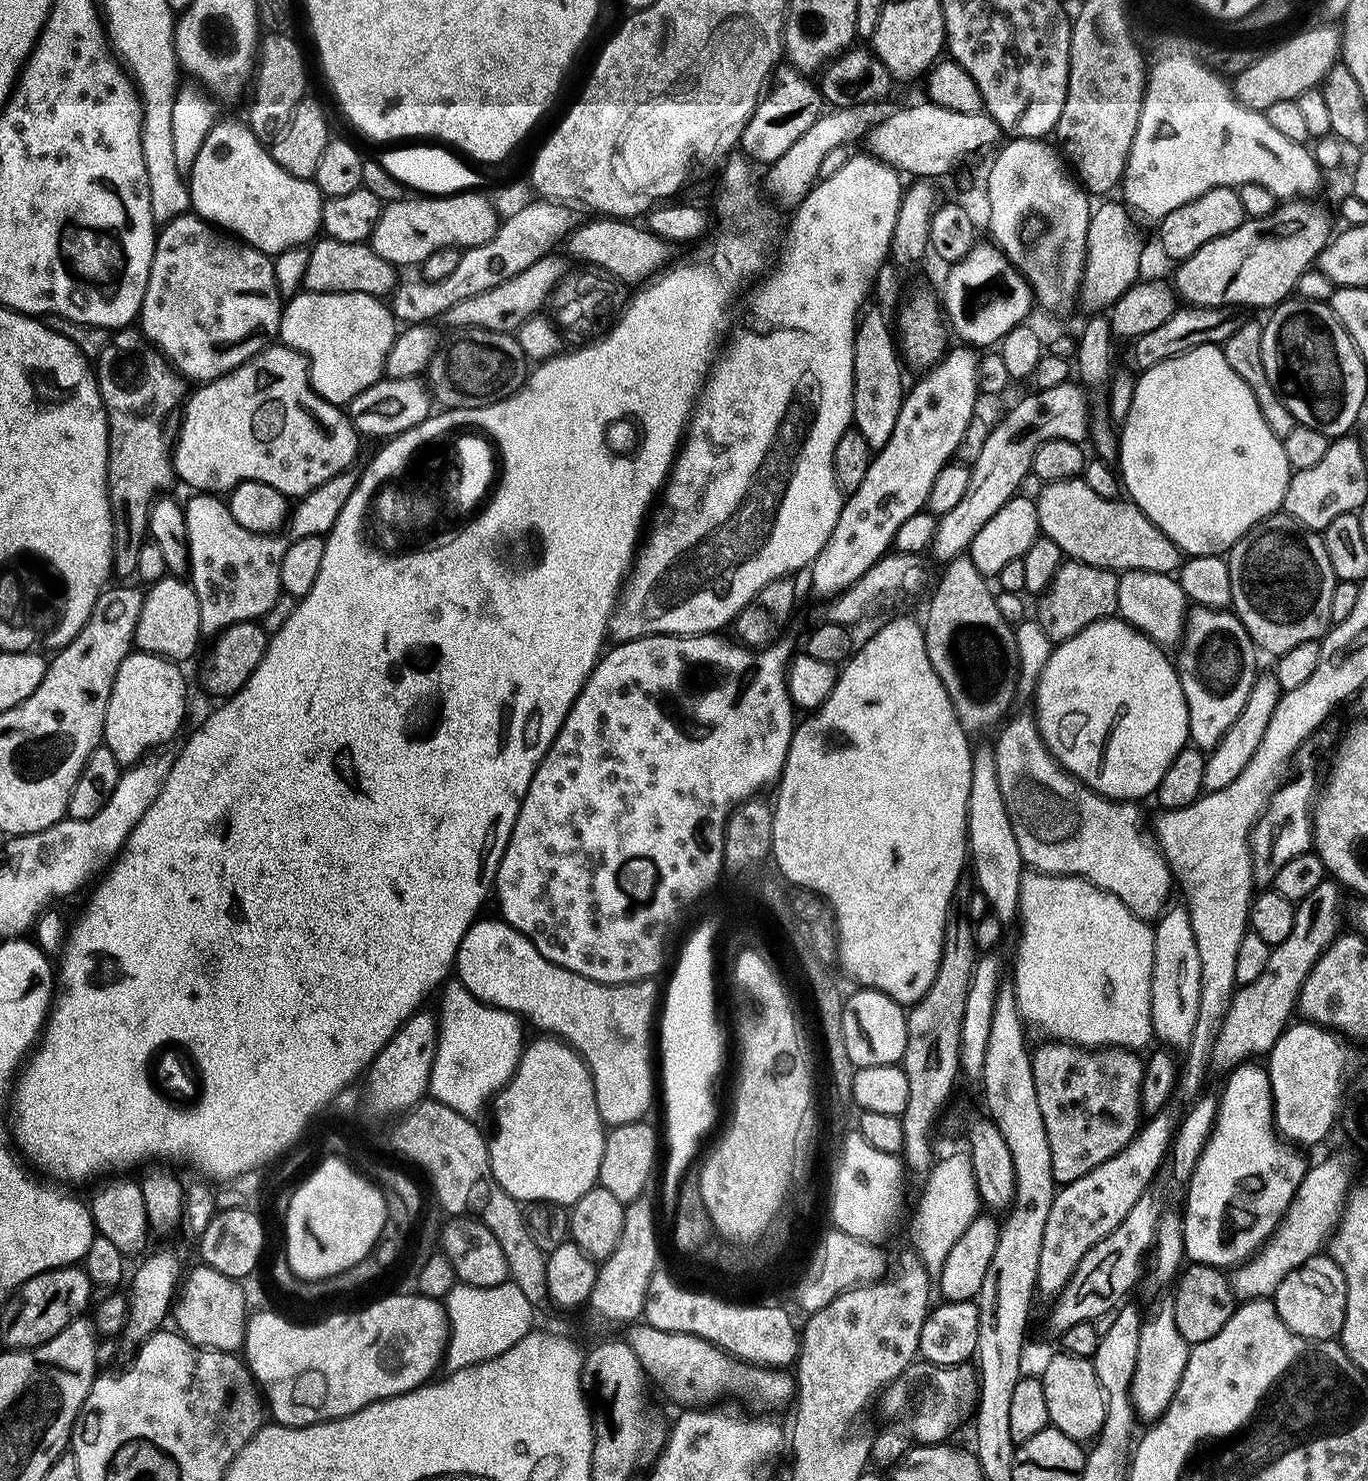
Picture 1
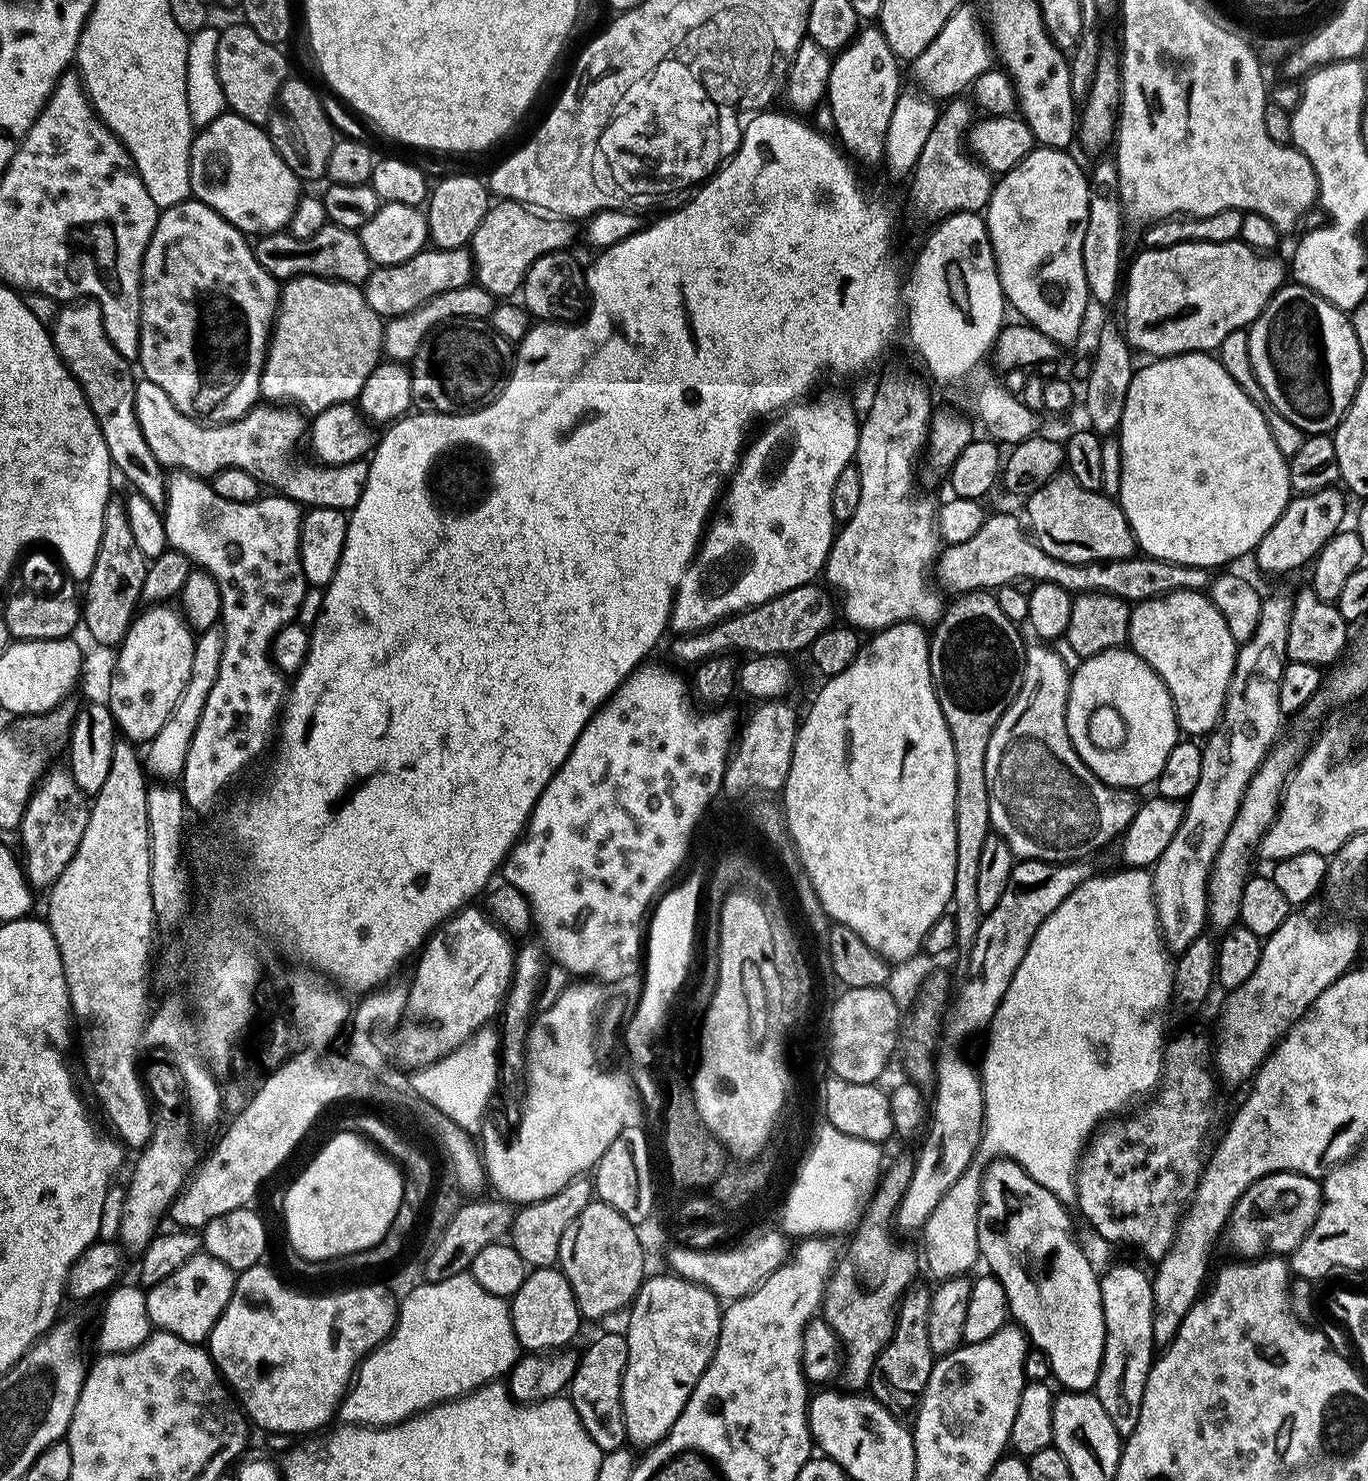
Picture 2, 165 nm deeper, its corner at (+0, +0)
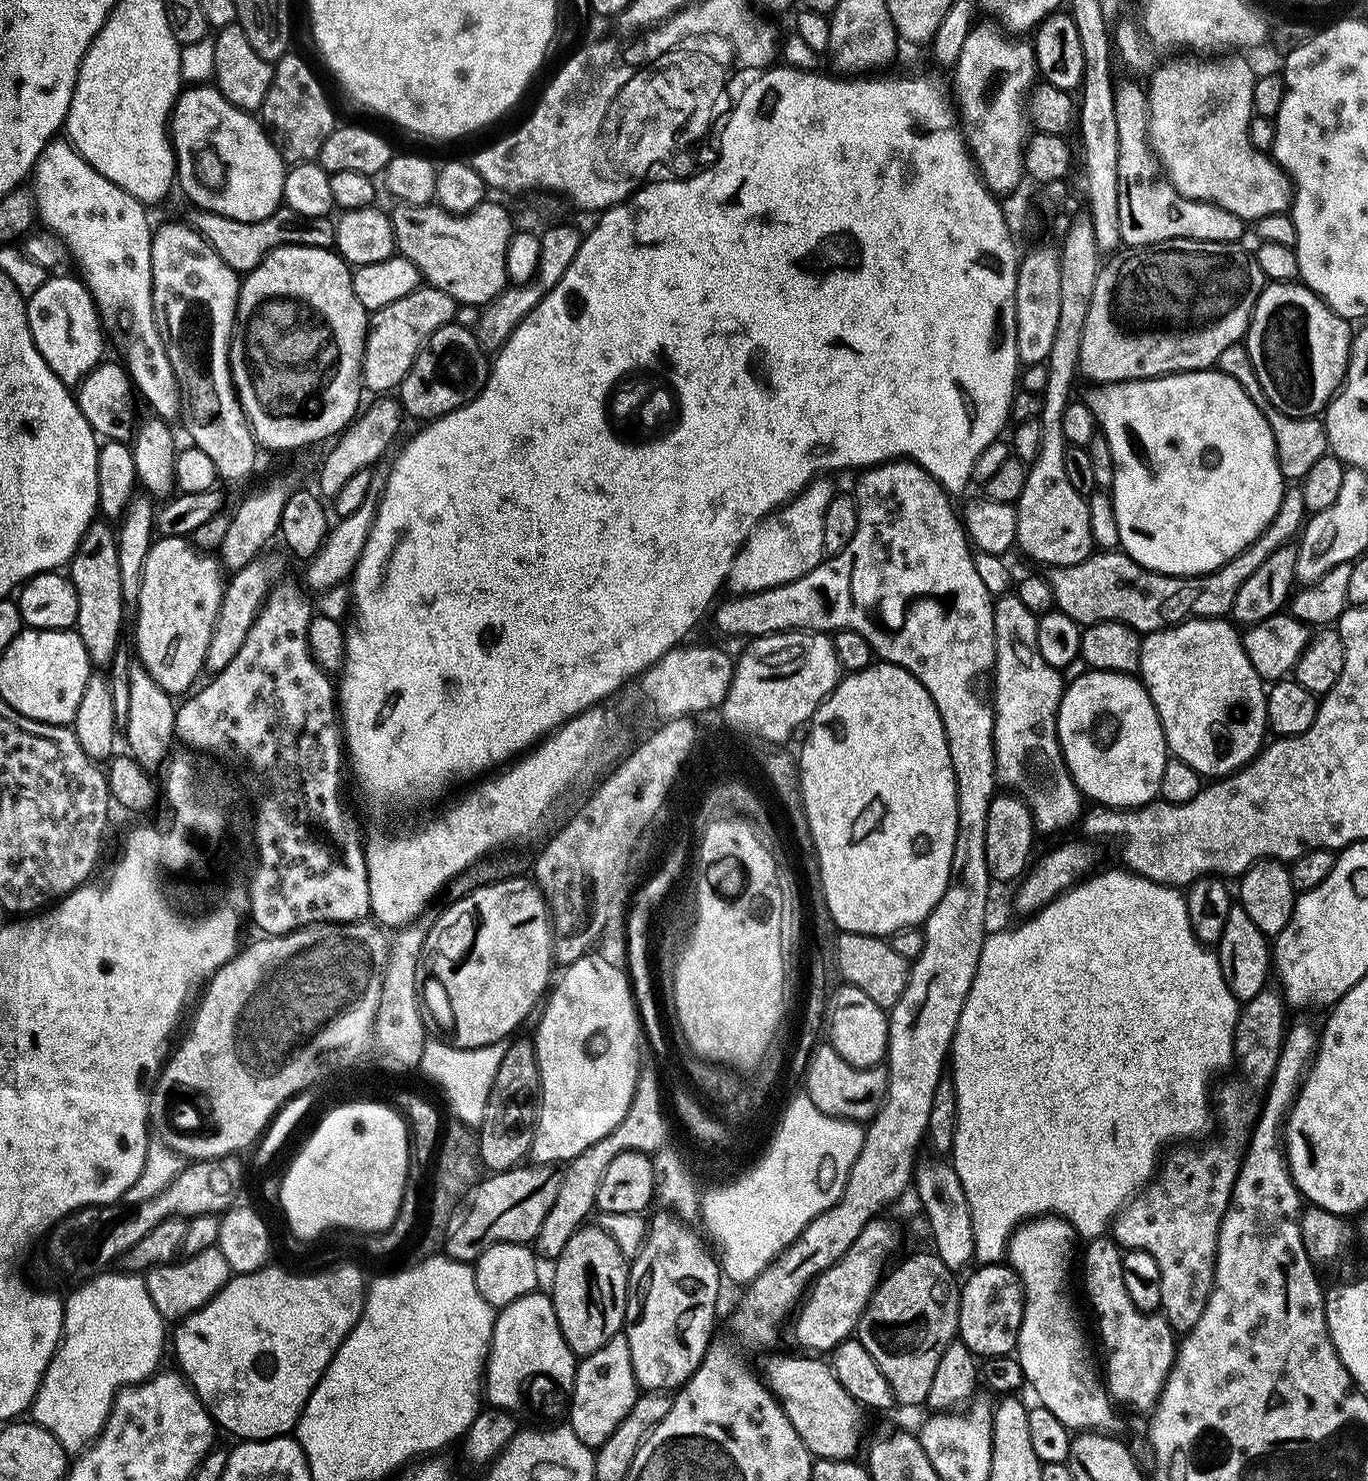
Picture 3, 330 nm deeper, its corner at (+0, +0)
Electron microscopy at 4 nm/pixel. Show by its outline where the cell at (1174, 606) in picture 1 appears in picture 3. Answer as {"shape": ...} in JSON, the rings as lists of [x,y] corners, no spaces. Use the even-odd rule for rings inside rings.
{"shape":[[[1189,618],[1161,632],[1147,633],[1140,646],[1138,676],[1154,702],[1169,753],[1186,762],[1202,778],[1227,778],[1239,772],[1260,755],[1266,744],[1266,681],[1254,670],[1241,633],[1236,631],[1237,625],[1224,618]]]}

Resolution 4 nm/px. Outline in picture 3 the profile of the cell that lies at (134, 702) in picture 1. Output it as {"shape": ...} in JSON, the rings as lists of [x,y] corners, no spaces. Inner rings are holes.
{"shape":[[[163,536],[153,539],[141,568],[138,606],[140,613],[136,616],[135,655],[154,682],[165,692],[187,693],[192,683],[205,671],[204,659],[210,646],[212,631],[218,618],[220,603],[224,597],[226,583],[222,565],[215,555],[201,550],[191,539],[183,536]]]}

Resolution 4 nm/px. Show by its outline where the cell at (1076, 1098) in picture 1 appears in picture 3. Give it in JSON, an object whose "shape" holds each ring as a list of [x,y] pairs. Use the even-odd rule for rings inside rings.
{"shape":[[[1259,993],[1253,1000],[1247,1001],[1241,1007],[1240,1017],[1236,1023],[1236,1033],[1234,1034],[1234,1046],[1236,1051],[1234,1053],[1235,1063],[1240,1064],[1240,1072],[1244,1075],[1244,1084],[1240,1080],[1232,1080],[1229,1084],[1224,1084],[1220,1088],[1220,1093],[1215,1093],[1214,1100],[1220,1103],[1220,1120],[1224,1123],[1224,1141],[1221,1144],[1208,1144],[1205,1148],[1192,1148],[1196,1146],[1176,1146],[1171,1149],[1172,1153],[1163,1157],[1162,1163],[1158,1168],[1158,1175],[1149,1183],[1147,1188],[1140,1189],[1131,1200],[1125,1204],[1119,1214],[1116,1215],[1115,1220],[1110,1225],[1110,1236],[1111,1239],[1115,1240],[1117,1245],[1121,1249],[1131,1250],[1137,1248],[1142,1250],[1146,1254],[1150,1254],[1150,1258],[1154,1258],[1154,1262],[1158,1262],[1158,1274],[1160,1275],[1160,1308],[1162,1309],[1163,1315],[1168,1317],[1168,1324],[1172,1328],[1173,1333],[1186,1334],[1191,1328],[1198,1322],[1198,1318],[1202,1318],[1202,1310],[1206,1310],[1206,1302],[1210,1298],[1212,1293],[1212,1283],[1214,1282],[1214,1270],[1216,1269],[1216,1243],[1218,1242],[1218,1234],[1220,1233],[1220,1227],[1222,1226],[1222,1218],[1226,1214],[1226,1210],[1230,1206],[1230,1198],[1232,1197],[1232,1191],[1234,1190],[1234,1182],[1238,1178],[1238,1170],[1240,1169],[1240,1161],[1244,1159],[1246,1151],[1246,1145],[1248,1142],[1249,1135],[1252,1130],[1253,1124],[1256,1123],[1258,1115],[1258,1104],[1257,1101],[1252,1099],[1257,1096],[1261,1090],[1267,1089],[1268,1085],[1272,1082],[1272,1075],[1274,1070],[1278,1066],[1278,1058],[1280,1057],[1280,1051],[1284,1045],[1284,1033],[1286,1031],[1286,1024],[1280,1020],[1264,1020],[1264,996]]]}

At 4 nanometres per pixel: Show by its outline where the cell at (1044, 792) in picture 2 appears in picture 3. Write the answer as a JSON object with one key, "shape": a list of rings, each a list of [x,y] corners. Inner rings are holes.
{"shape":[[[1005,594],[995,601],[994,604],[994,630],[996,631],[996,663],[994,665],[994,673],[996,672],[996,700],[994,699],[994,715],[996,717],[996,725],[994,726],[994,738],[992,745],[996,751],[996,779],[1001,785],[1009,784],[1010,787],[1016,788],[1020,784],[1020,780],[1032,780],[1032,785],[1028,788],[1028,796],[1026,795],[1026,803],[1029,811],[1032,812],[1032,823],[1035,831],[1040,832],[1060,832],[1063,828],[1068,828],[1072,823],[1079,821],[1082,816],[1082,808],[1080,812],[1080,800],[1082,801],[1082,793],[1076,787],[1076,783],[1072,781],[1072,775],[1068,773],[1068,764],[1064,761],[1064,751],[1060,749],[1060,740],[1056,737],[1056,715],[1060,709],[1060,698],[1064,694],[1066,680],[1057,669],[1051,668],[1046,662],[1046,658],[1042,658],[1040,651],[1036,649],[1036,622],[1037,613],[1026,610],[1026,606],[1022,606],[1022,602],[1015,594]]]}

